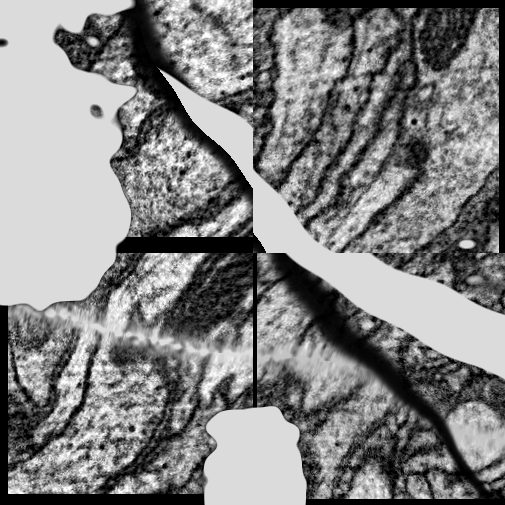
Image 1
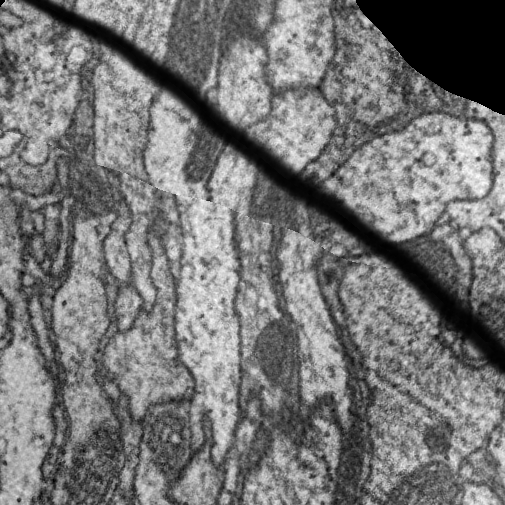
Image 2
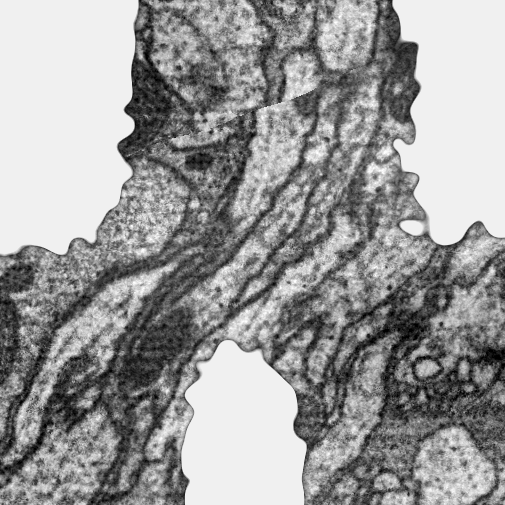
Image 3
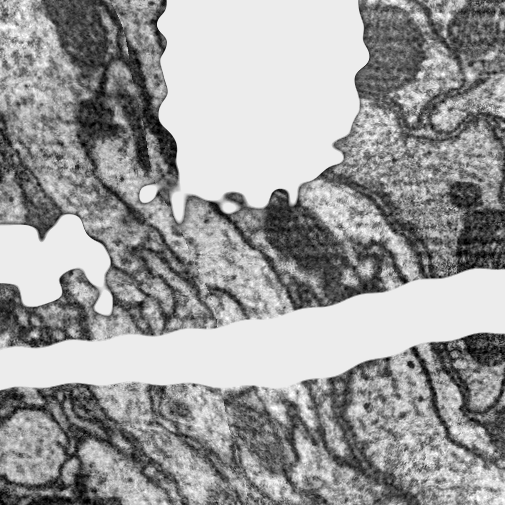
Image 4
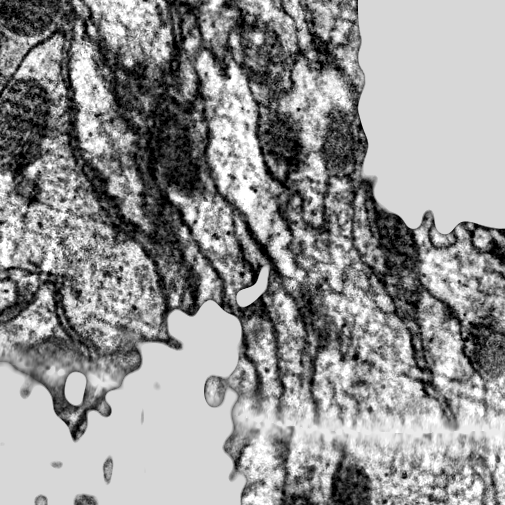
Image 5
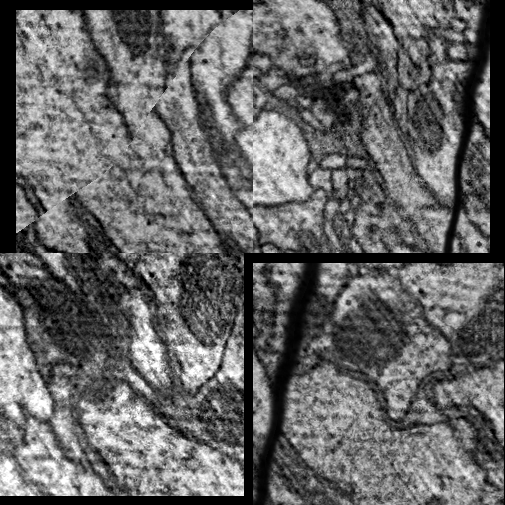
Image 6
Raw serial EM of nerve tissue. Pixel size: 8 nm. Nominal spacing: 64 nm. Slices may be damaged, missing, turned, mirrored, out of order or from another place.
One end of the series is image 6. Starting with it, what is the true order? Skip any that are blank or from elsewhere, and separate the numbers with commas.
6, 5, 3, 1, 4, 2

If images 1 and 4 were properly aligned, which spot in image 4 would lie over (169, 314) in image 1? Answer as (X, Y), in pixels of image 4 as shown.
(351, 263)

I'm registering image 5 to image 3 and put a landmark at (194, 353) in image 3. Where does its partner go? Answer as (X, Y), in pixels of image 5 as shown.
(217, 175)

